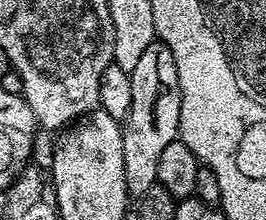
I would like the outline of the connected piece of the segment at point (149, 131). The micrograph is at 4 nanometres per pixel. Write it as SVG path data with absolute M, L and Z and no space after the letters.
M154 43L143 51L131 79L131 111L123 122L123 171L130 194L140 195L147 187L157 184L159 158L167 143L178 140L181 88L179 71L175 71L175 59L168 47Z

